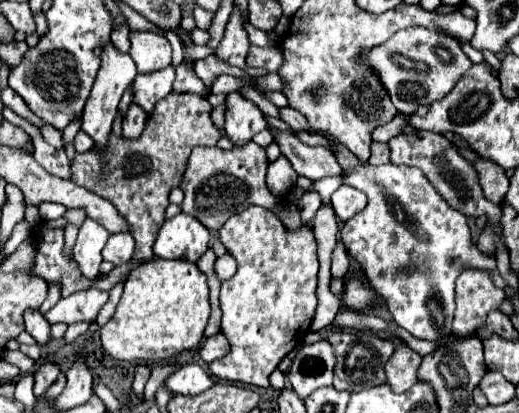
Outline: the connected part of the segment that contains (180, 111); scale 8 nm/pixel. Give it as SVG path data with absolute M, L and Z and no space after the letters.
M170 92L156 104L144 132L138 138L110 134L104 150L98 150L94 146L88 152L76 154L70 162L70 180L80 186L84 186L82 182L102 182L102 196L106 200L112 200L114 208L130 224L130 234L136 240L132 260L148 262L154 258L152 244L156 240L160 224L164 222L164 210L170 204L168 194L172 188L180 186L192 148L198 144L216 146L222 136L224 130L214 124L212 106L204 102L204 98L196 94Z

